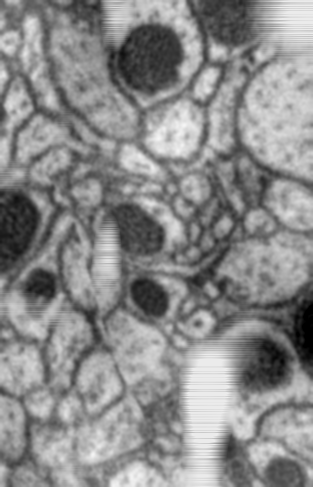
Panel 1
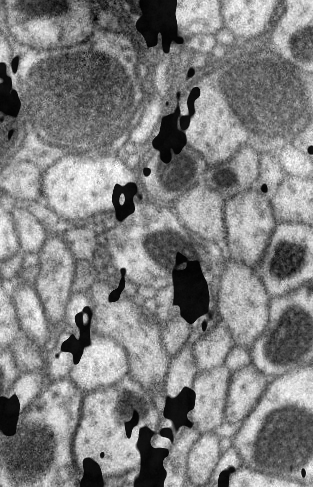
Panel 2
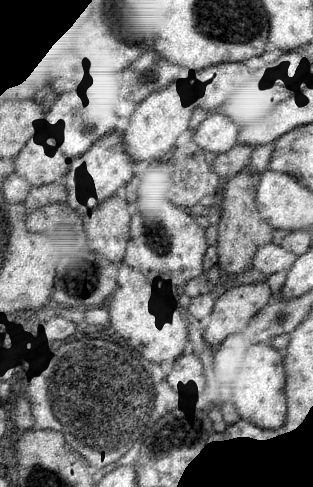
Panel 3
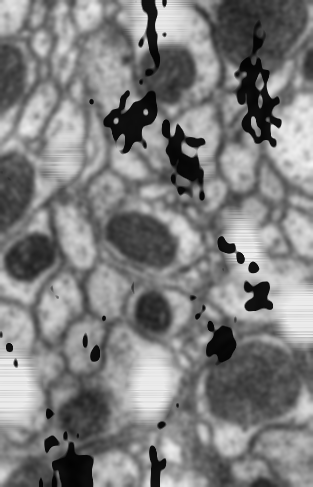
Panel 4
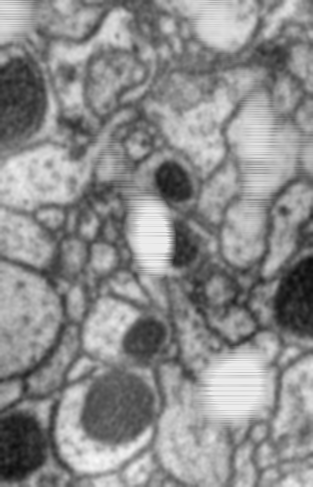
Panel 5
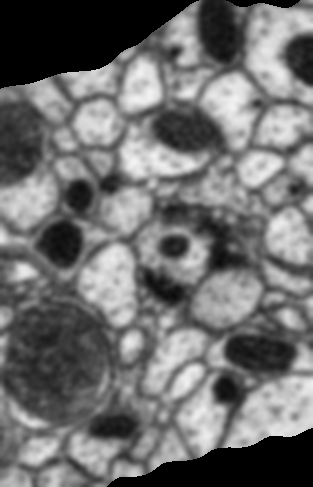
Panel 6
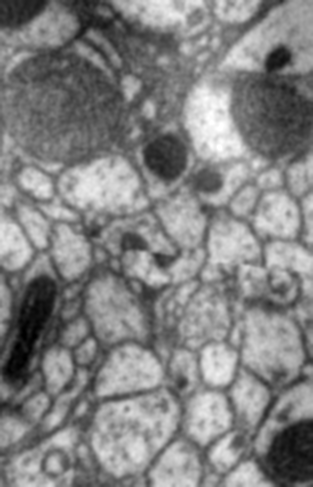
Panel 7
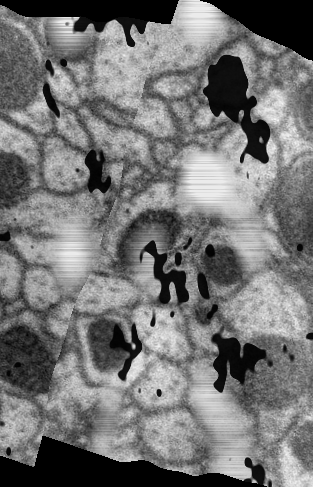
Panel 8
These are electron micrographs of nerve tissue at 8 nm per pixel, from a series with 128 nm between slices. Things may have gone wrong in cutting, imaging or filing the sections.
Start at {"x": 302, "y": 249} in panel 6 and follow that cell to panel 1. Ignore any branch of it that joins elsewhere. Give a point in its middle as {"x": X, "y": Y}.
{"x": 173, "y": 130}

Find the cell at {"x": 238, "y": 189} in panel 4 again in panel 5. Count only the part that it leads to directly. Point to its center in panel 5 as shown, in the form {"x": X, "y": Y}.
{"x": 49, "y": 378}

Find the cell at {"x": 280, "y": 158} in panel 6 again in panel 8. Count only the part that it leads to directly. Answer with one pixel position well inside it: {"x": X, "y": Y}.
{"x": 41, "y": 292}

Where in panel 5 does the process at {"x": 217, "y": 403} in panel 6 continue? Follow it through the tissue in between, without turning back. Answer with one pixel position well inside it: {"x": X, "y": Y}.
{"x": 18, "y": 237}

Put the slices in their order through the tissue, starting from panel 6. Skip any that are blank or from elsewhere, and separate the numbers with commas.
6, 7, 3, 2, 8, 4, 1, 5

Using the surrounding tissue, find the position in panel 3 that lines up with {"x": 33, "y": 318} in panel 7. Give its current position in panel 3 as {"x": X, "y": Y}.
{"x": 303, "y": 303}

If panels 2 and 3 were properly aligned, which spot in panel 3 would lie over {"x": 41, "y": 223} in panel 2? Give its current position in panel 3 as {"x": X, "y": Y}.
{"x": 215, "y": 345}

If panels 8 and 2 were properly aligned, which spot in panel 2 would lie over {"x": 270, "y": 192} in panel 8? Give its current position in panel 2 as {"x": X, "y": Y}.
{"x": 87, "y": 152}

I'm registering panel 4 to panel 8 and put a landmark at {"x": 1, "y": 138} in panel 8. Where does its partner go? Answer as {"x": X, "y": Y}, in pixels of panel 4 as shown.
{"x": 194, "y": 53}

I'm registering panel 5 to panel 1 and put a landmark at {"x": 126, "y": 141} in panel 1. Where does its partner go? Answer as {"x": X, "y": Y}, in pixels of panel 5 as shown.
{"x": 159, "y": 334}

